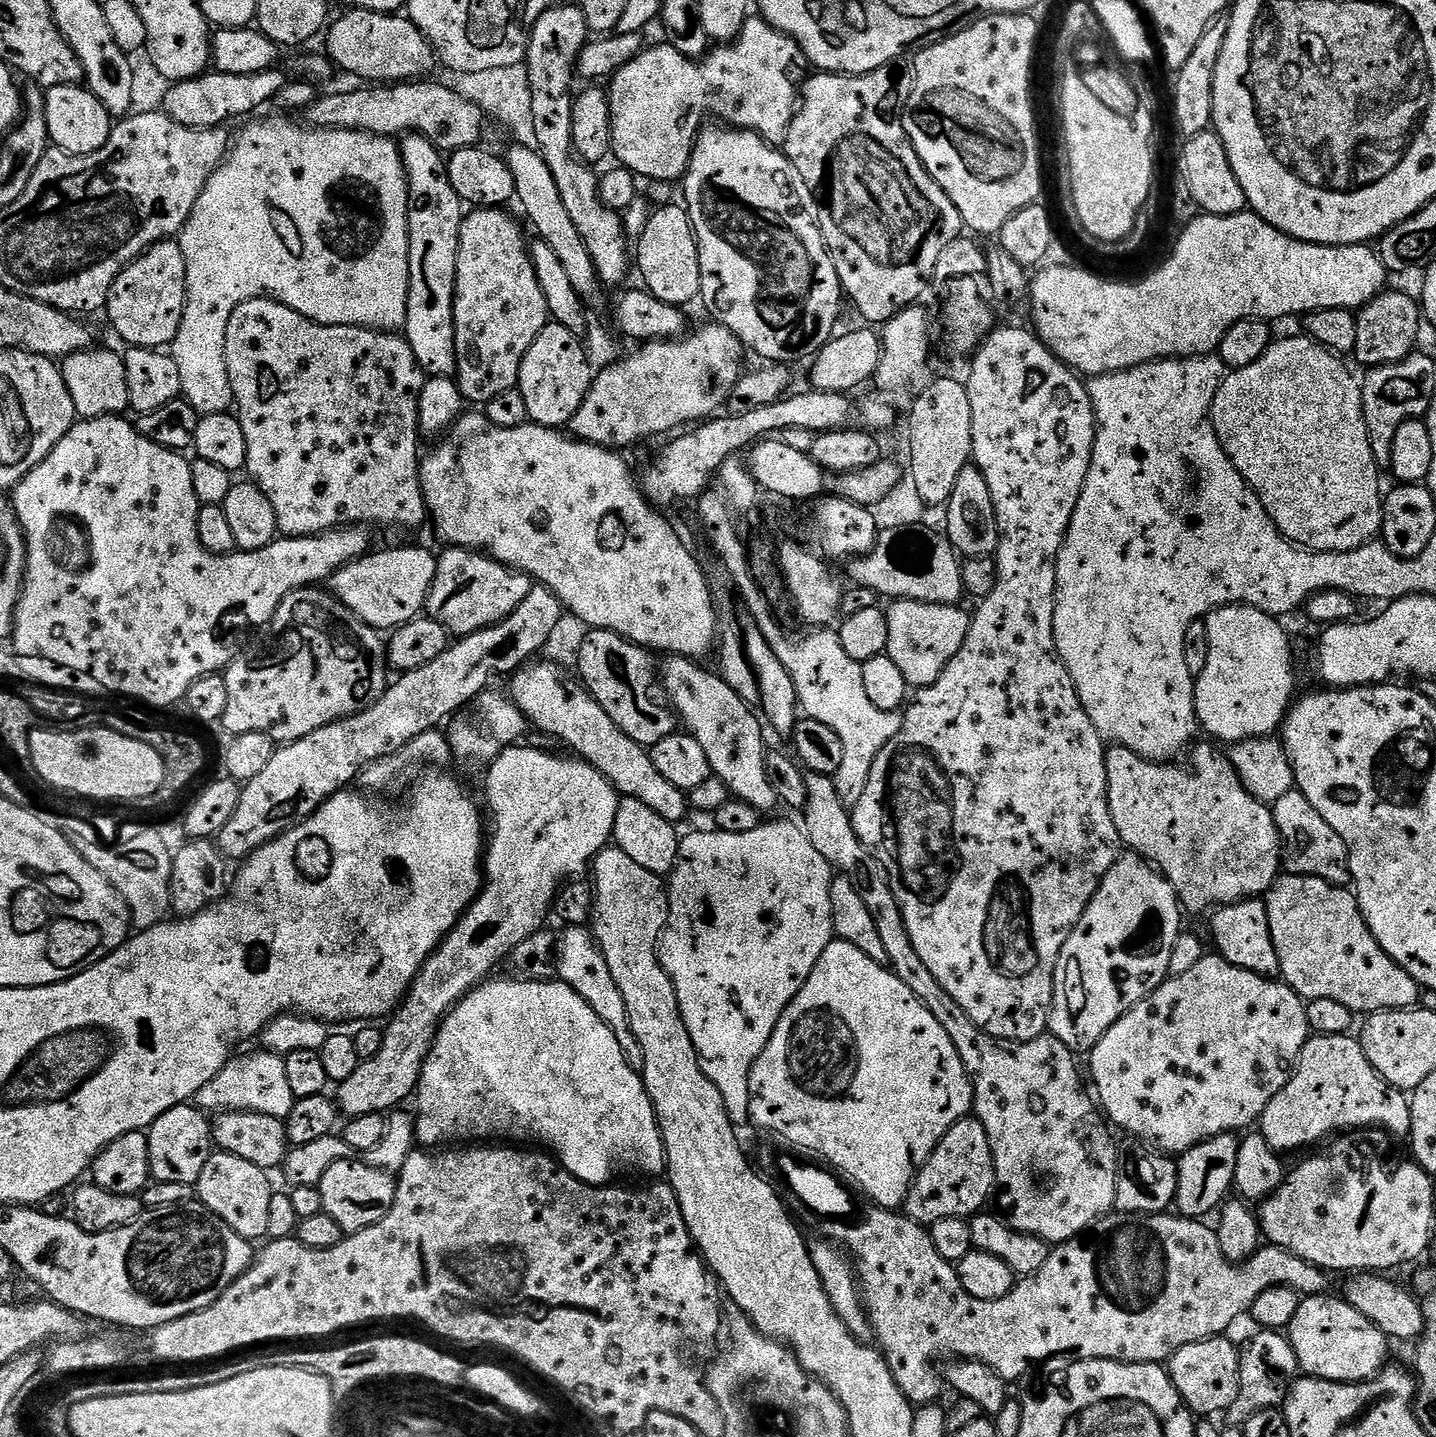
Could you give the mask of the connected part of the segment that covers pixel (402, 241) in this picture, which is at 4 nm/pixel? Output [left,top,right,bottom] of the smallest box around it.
[170,120,410,416]

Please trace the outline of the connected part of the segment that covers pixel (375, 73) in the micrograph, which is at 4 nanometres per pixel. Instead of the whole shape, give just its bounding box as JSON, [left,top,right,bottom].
[326,8,434,82]

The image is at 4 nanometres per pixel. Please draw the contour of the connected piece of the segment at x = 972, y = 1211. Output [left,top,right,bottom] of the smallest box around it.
[903,1114,996,1226]

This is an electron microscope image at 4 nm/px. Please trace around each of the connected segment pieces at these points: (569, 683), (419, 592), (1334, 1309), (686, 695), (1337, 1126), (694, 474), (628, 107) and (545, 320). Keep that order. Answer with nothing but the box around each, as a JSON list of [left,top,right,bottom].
[[510,664,690,825],[330,548,437,630],[1286,1295,1390,1384],[658,655,778,814],[1258,1035,1410,1154],[642,390,852,510],[606,18,801,181],[454,208,550,406]]

